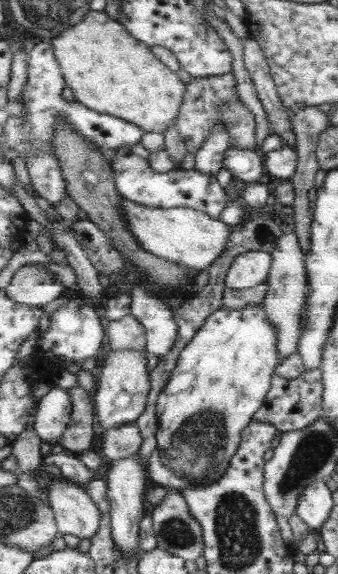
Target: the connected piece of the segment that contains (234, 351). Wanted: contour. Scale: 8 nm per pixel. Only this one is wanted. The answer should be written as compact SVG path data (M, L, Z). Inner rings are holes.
M264 302L240 310L224 307L207 319L193 341L181 352L179 365L169 385L159 396L159 447L154 451L149 468L154 485L179 492L209 487L228 473L232 460L242 446L243 433L255 421L255 414L265 405L272 391L273 378L279 374L279 364L283 363L277 332L275 323L271 323L267 315Z

